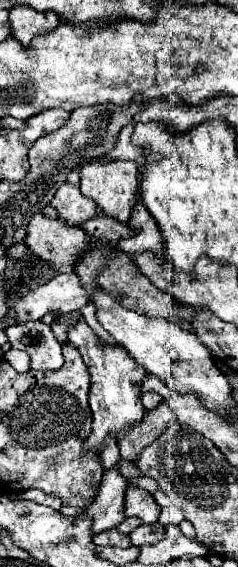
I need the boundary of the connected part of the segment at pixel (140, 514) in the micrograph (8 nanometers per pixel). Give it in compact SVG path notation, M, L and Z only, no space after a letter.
M129 488L125 492L125 516L135 516L143 524L153 524L159 518L159 504L147 490Z

